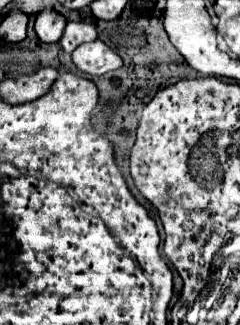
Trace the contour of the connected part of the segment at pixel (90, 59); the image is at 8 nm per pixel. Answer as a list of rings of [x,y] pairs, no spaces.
[[[102,39],[80,45],[72,53],[72,59],[74,59],[78,71],[88,73],[88,75],[104,75],[108,71],[122,67],[122,57]]]

